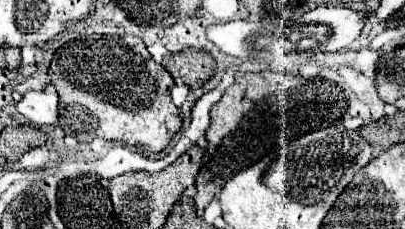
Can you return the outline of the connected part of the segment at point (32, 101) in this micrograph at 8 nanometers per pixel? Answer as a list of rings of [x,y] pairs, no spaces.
[[[27,91],[17,103],[19,113],[33,125],[53,125],[57,121],[57,93],[49,91]]]

